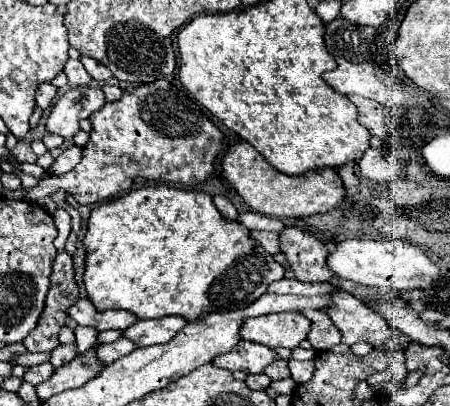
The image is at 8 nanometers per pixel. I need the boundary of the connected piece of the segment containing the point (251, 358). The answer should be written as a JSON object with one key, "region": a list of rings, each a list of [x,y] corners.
{"region":[[[244,340],[242,344],[238,344],[238,348],[232,348],[230,352],[216,356],[214,364],[220,368],[228,368],[232,372],[244,370],[246,374],[262,374],[264,368],[278,358],[280,356],[272,348]]]}

